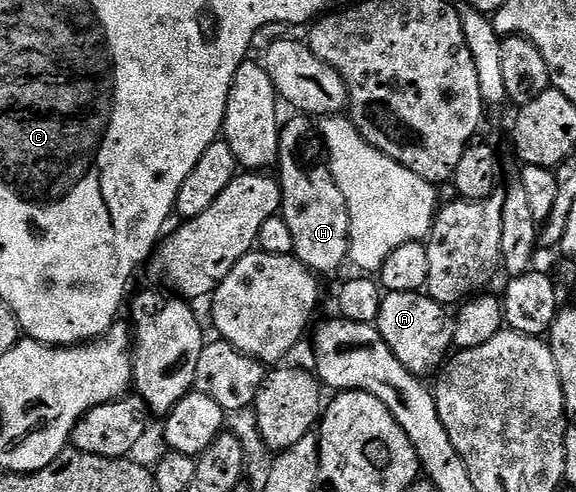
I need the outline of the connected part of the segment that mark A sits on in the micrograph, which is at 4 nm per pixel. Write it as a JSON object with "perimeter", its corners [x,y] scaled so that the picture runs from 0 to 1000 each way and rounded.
{"perimeter":[[[734,593],[667,600],[651,661],[677,711],[714,760],[741,764],[741,758],[755,748],[759,752],[774,734],[776,715],[780,707],[785,709],[790,691],[788,644],[774,630],[767,616],[752,612]]]}

